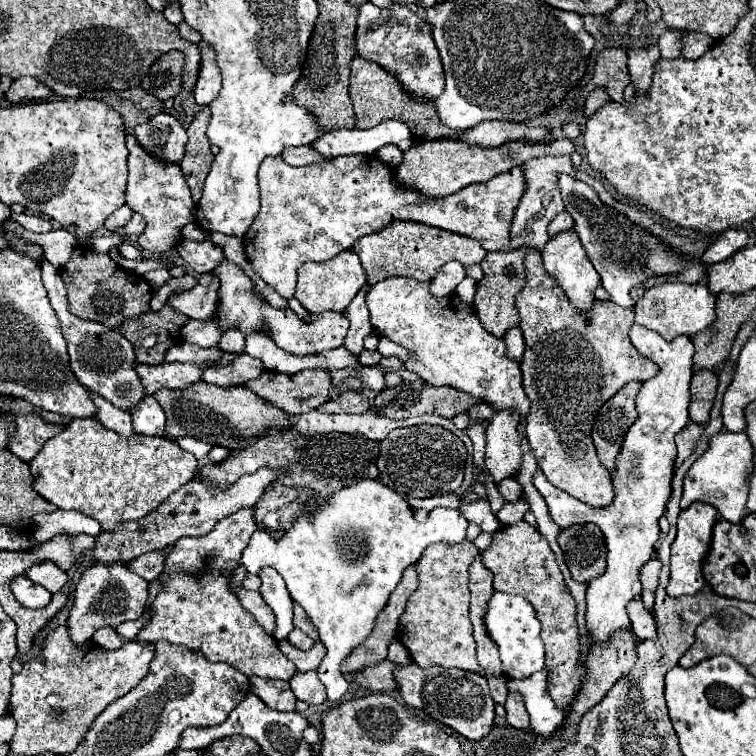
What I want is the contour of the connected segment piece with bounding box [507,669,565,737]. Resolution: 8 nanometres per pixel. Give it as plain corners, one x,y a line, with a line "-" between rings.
545,669
527,677
525,681
519,679
515,685
509,685
509,679
507,679
507,689
509,693
519,693
523,697
529,719
531,719
531,729
537,735
549,737
565,721
563,709
559,711
547,693
547,671

